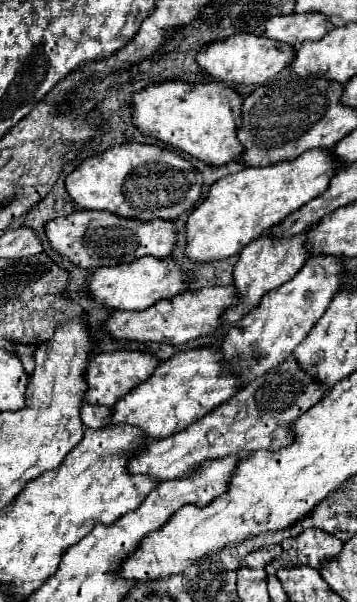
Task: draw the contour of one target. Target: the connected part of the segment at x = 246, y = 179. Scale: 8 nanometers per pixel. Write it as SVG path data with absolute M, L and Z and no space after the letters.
M306 151L290 163L274 163L274 167L244 167L240 173L218 179L204 203L188 217L186 255L196 261L218 261L238 255L250 241L268 233L276 223L284 221L292 211L312 201L328 189L330 179L340 167L340 159L332 151Z

